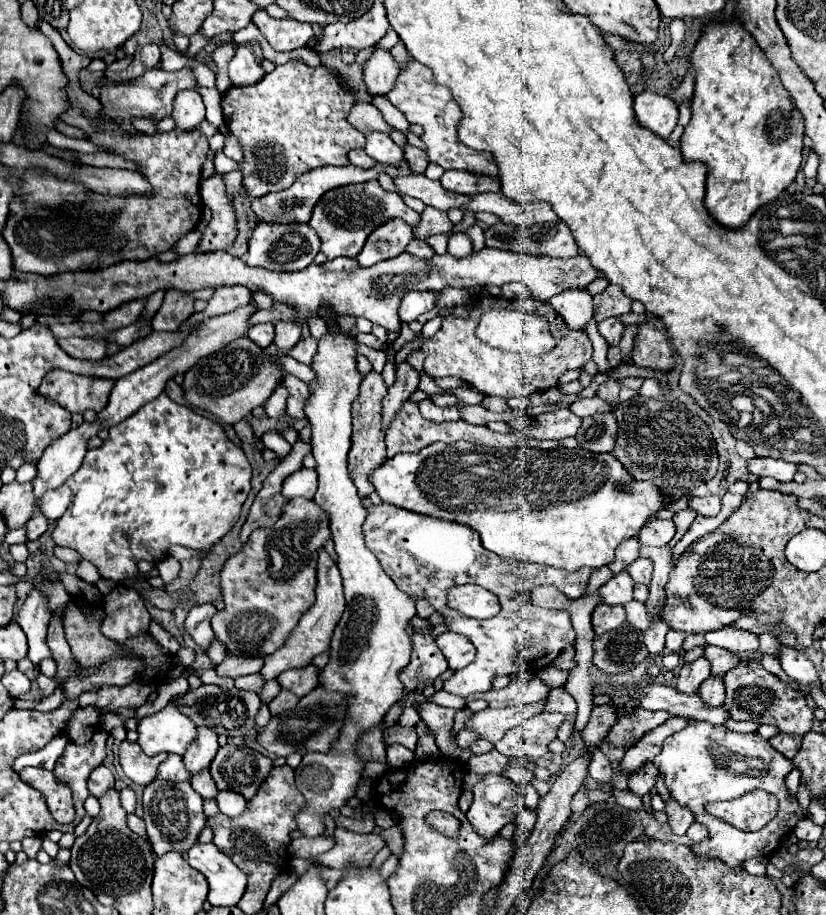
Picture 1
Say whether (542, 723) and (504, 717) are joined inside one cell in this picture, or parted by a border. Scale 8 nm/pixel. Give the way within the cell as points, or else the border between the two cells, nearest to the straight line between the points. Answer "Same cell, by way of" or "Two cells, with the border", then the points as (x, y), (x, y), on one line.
Two cells, with the border (495, 744), (509, 730), (516, 728), (519, 724), (523, 724), (529, 718), (542, 713)

